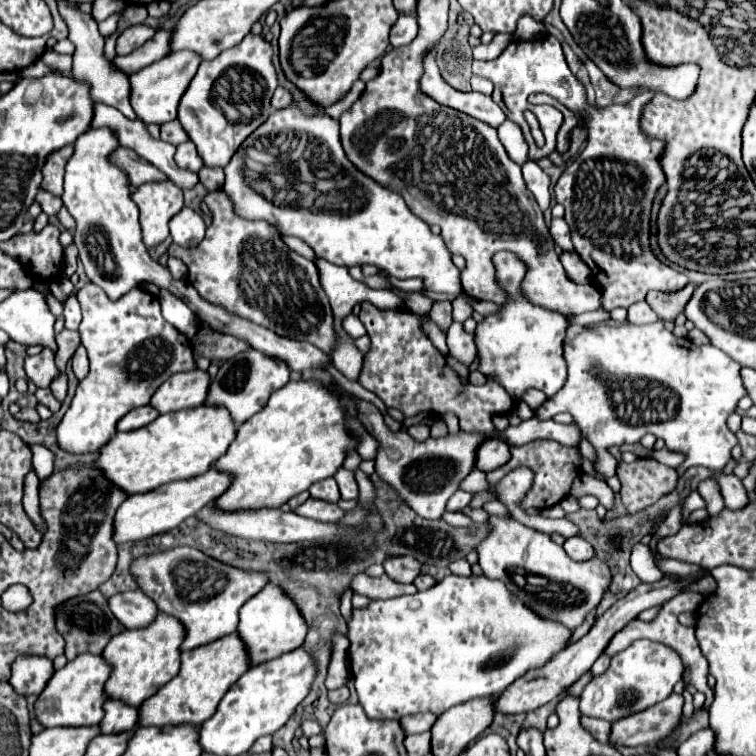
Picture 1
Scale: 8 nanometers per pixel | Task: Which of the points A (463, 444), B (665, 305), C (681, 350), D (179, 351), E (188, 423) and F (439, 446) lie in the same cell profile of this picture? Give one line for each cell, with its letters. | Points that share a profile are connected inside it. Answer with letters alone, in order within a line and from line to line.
A F
B
C
D
E

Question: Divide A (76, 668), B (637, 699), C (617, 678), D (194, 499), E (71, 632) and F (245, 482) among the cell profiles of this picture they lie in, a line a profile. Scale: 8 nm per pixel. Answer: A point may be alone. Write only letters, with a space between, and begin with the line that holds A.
A
B C
D
E
F

